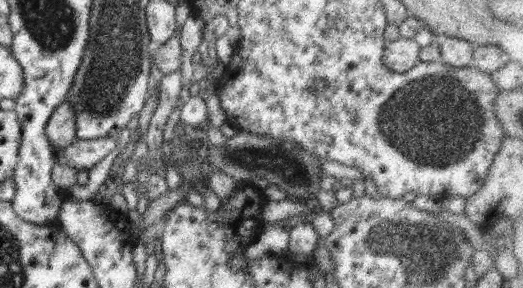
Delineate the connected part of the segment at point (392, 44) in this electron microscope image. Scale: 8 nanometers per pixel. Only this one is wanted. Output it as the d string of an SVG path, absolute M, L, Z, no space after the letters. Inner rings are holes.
M399 37L394 41L387 41L383 52L383 64L390 70L406 73L420 60L421 46L414 39Z

